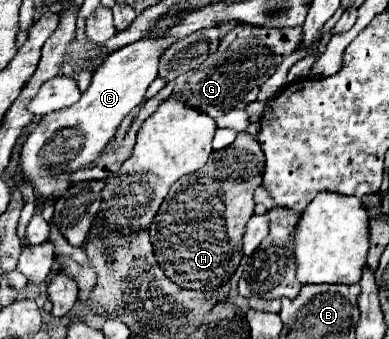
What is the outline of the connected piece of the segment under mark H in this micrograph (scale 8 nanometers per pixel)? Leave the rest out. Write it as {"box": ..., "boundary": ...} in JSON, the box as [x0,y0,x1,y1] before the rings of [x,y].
{"box":[150,132,264,292],"boundary":[[[240,132],[232,146],[212,152],[202,170],[174,182],[150,226],[158,264],[168,266],[178,262],[178,268],[162,268],[174,284],[186,290],[210,292],[232,278],[242,260],[240,242],[246,222],[254,214],[252,194],[262,184],[262,172],[264,152],[260,144],[246,132]]]}

